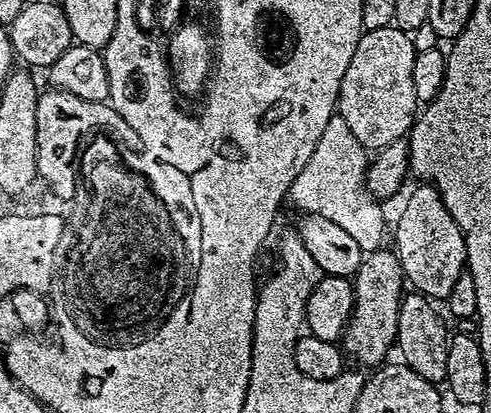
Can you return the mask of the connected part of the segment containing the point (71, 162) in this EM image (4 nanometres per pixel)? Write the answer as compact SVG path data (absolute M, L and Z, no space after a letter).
M47 87L42 90L39 94L39 98L37 99L37 167L35 168L35 172L37 174L38 180L40 182L44 181L45 184L51 188L51 193L55 197L60 197L61 200L70 202L72 198L75 196L75 181L77 185L77 178L81 173L81 162L83 160L83 151L87 148L87 145L90 144L92 140L100 135L106 135L111 139L120 139L119 137L128 137L132 136L131 128L127 126L125 123L125 119L121 119L121 115L116 111L116 109L111 108L110 104L100 103L98 101L90 101L89 99L81 99L77 95L73 95L69 91L65 91L64 89L57 89L54 87Z

